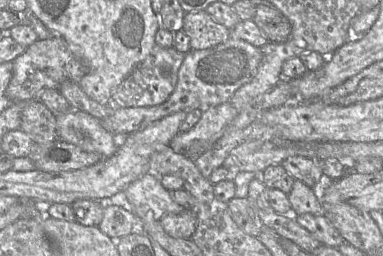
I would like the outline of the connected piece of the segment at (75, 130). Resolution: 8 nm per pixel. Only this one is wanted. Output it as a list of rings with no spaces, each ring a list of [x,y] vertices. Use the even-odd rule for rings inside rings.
[[[74,109],[55,114],[60,141],[79,146],[85,151],[99,154],[102,158],[112,156],[126,134],[113,135],[105,130],[100,120]]]

